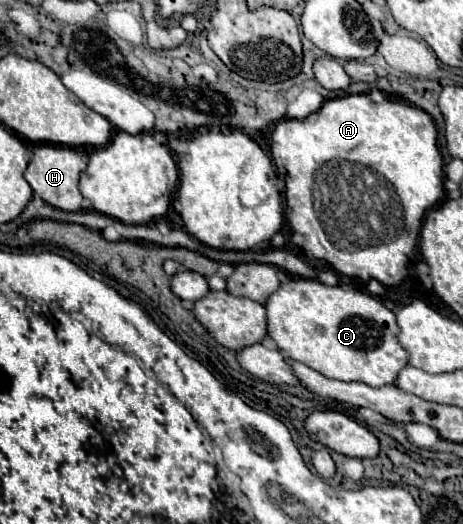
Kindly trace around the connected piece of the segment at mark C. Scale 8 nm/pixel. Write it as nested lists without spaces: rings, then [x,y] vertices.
[[[294,276],[282,282],[278,292],[274,292],[268,302],[268,334],[278,344],[278,348],[292,360],[298,360],[326,378],[342,382],[364,382],[374,388],[394,384],[400,370],[408,366],[408,352],[398,340],[398,324],[394,312],[390,312],[382,299],[374,298],[366,290],[351,285],[338,284],[324,286],[318,280],[308,280]]]

